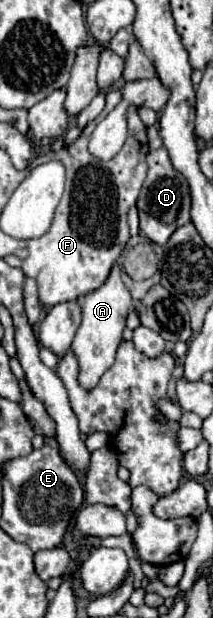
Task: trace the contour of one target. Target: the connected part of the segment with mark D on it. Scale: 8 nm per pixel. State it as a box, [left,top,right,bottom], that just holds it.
[136,147,190,245]

